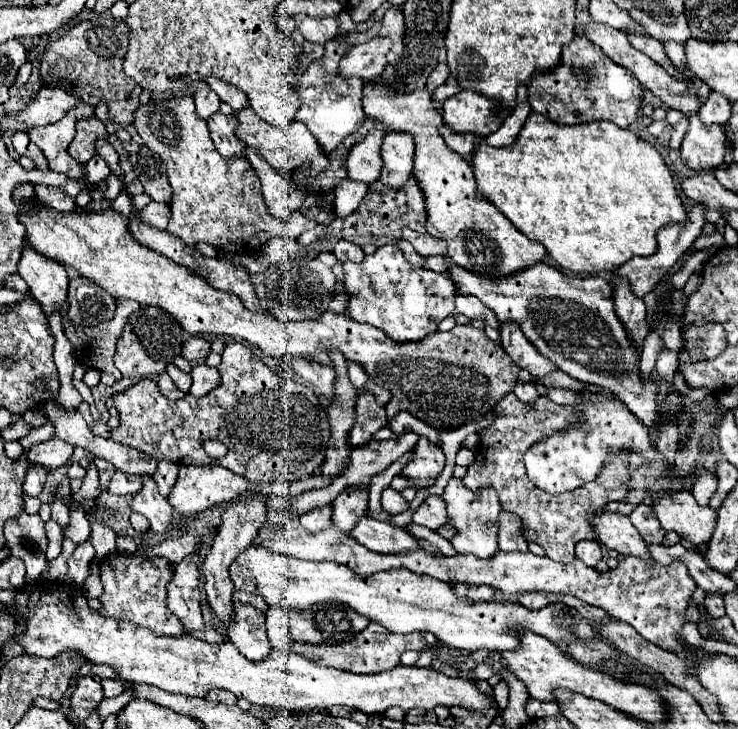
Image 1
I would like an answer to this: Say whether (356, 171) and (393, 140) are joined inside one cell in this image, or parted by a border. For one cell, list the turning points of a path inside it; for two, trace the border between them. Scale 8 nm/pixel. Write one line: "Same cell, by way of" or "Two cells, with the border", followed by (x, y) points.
Two cells, with the border (379, 180), (381, 170), (383, 167), (383, 161), (380, 155), (380, 147), (382, 146), (382, 139), (385, 130)

